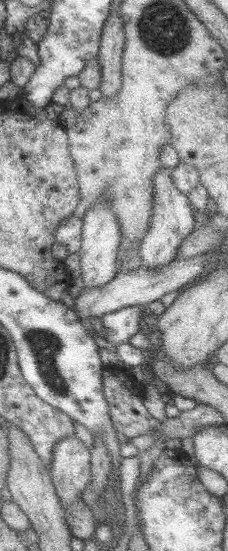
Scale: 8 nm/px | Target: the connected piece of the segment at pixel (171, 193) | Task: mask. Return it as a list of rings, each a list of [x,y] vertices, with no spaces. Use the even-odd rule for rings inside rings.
[[[160,167],[153,174],[153,205],[150,222],[140,244],[140,259],[146,268],[162,268],[162,265],[174,262],[182,239],[200,224],[188,195],[176,188],[170,171],[167,167]]]

